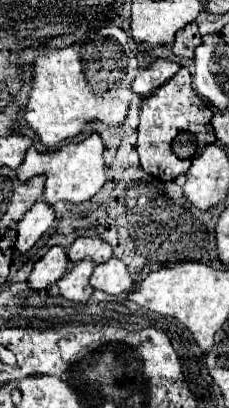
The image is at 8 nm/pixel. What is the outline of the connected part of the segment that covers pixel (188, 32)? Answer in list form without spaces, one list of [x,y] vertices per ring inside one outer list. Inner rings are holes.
[[[190,22],[188,26],[184,26],[178,36],[174,38],[174,44],[172,44],[172,52],[176,56],[182,56],[182,58],[194,58],[194,48],[200,44],[200,32],[198,32],[198,26],[194,22]]]

